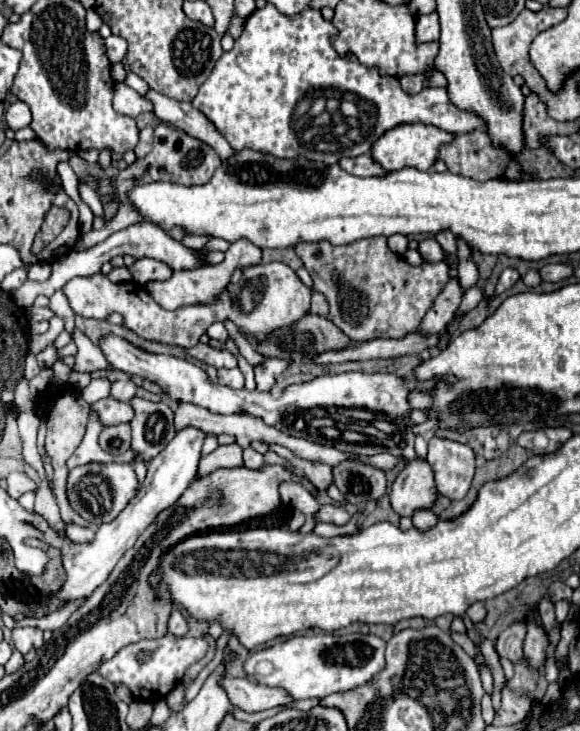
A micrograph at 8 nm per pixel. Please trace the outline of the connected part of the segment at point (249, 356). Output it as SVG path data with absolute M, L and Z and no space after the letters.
M222 322L222 324L226 326L226 330L228 330L228 334L230 334L230 340L238 346L238 352L248 360L248 364L256 366L256 364L260 364L260 362L264 360L264 356L254 350L254 346L252 346L250 340L246 338L246 334L242 334L242 332L238 330L238 326L234 326L234 322Z

